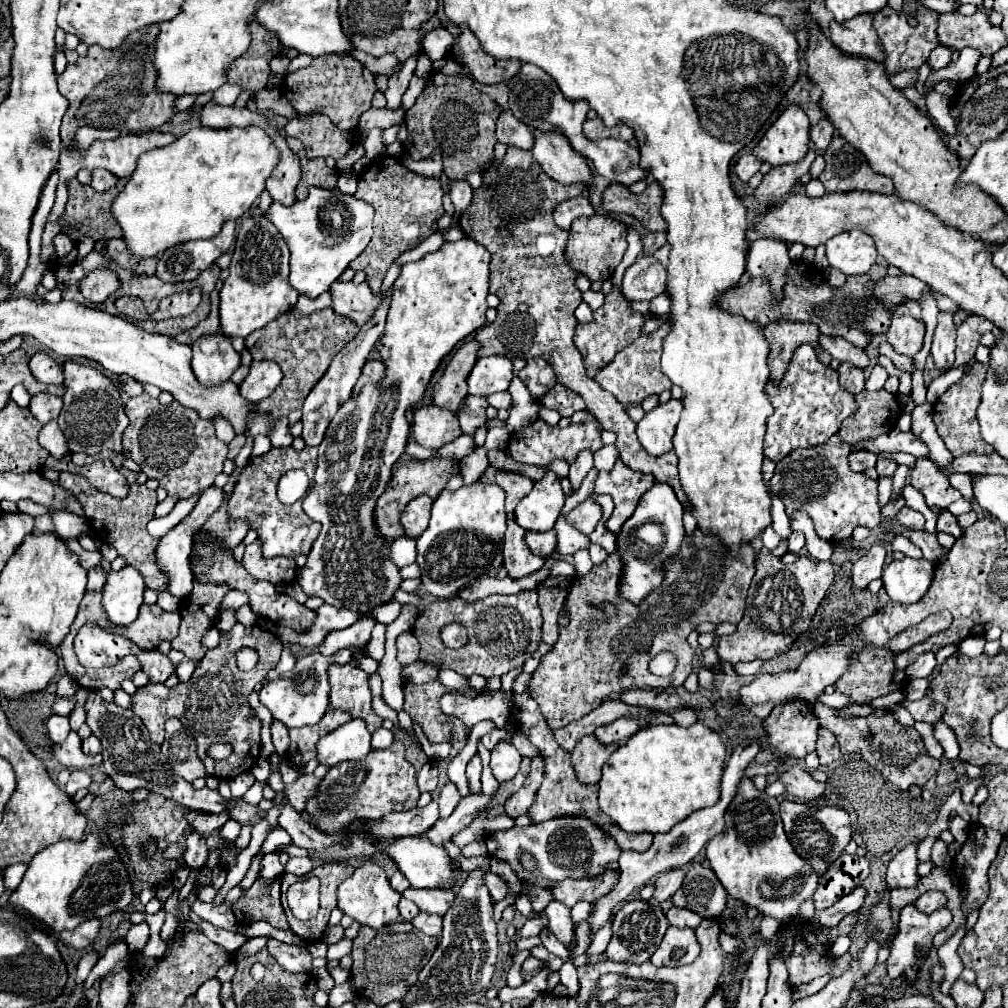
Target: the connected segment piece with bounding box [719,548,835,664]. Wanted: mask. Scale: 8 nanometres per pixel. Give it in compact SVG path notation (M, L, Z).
M761 548L755 560L755 576L747 594L747 610L735 634L721 636L719 656L731 664L749 660L769 660L777 654L787 652L799 634L803 634L811 618L829 590L835 570L831 562L811 560L799 556L795 564L783 564L781 558L773 556L767 548Z

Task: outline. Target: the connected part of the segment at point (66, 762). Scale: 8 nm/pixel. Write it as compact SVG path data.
M71 732L65 742L55 744L52 748L53 755L63 766L71 770L89 770L103 761L102 755L85 755L81 750L81 738L77 732Z

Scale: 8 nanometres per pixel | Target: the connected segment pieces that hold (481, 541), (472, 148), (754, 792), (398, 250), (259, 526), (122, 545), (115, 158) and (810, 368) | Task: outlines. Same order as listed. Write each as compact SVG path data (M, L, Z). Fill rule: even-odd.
M481 480L461 486L455 492L443 490L439 494L433 502L431 522L417 538L417 564L425 592L437 598L451 598L457 596L461 586L503 566L501 542L507 530L503 500L505 492L501 486Z
M435 72L429 80L429 86L405 116L409 138L403 148L411 158L423 160L441 146L445 150L445 174L451 180L463 180L467 172L475 172L479 166L493 160L493 146L497 144L495 122L499 114L501 108L487 94L479 92L471 78L455 78Z
M745 776L741 778L741 786L737 786L737 794L729 804L725 814L725 830L711 838L709 846L705 848L707 860L723 888L729 892L731 898L757 908L765 916L773 916L779 922L793 920L799 914L801 902L813 896L817 890L817 872L811 870L807 862L793 850L789 838L783 834L783 822L779 814L779 802L765 792L759 792L755 784ZM801 876L801 884L797 886L791 898L763 898L761 896L761 882L769 882L775 888L783 886L789 878Z
M381 156L367 168L367 172L359 176L359 188L355 196L375 208L375 232L369 246L359 254L351 268L363 270L373 294L379 294L381 282L395 258L419 246L425 238L437 232L437 220L445 214L441 202L443 188L437 178L423 178L409 172L397 158Z
M305 446L301 452L297 452L293 448L271 448L267 454L251 458L249 464L243 468L243 472L247 472L247 476L245 474L239 476L235 492L229 500L231 518L245 518L251 524L251 528L257 530L259 540L263 542L265 558L275 558L275 556L295 558L299 554L309 554L309 550L321 530L321 524L313 522L303 512L301 507L303 499L295 502L293 506L285 506L277 500L277 494L275 494L277 482L285 472L289 472L293 468L301 468L305 472L315 472L317 448Z
M125 470L129 484L131 484L131 492L127 498L117 500L109 494L99 492L97 488L93 488L83 476L79 474L69 474L69 472L61 472L59 478L59 486L63 486L65 490L69 490L79 502L81 506L85 506L85 516L89 520L89 524L93 526L93 530L97 532L99 540L107 540L109 546L115 546L115 550L127 560L129 566L135 566L141 570L141 574L145 576L147 588L155 590L155 592L163 592L165 590L165 574L161 574L161 570L157 570L157 558L153 558L155 550L157 550L157 542L161 538L153 538L147 532L147 522L155 516L155 506L157 506L157 496L153 490L149 490L145 484L137 484L135 482L135 472ZM99 510L99 512L95 512Z
M141 132L141 134L125 134L125 136L119 136L115 140L95 140L87 150L77 150L77 144L71 142L63 152L61 152L61 158L59 158L59 184L57 184L57 194L55 194L55 204L51 208L51 214L47 218L47 226L45 226L45 232L43 232L43 246L41 246L41 258L47 262L47 264L53 264L57 260L57 254L53 250L53 244L51 240L61 232L61 226L57 226L61 214L65 212L65 206L67 206L67 184L69 180L73 180L77 176L77 172L81 169L97 170L97 168L103 168L103 170L109 170L113 172L117 178L129 178L133 174L133 170L137 168L137 160L143 152L147 150L153 150L153 148L159 148L159 146L167 146L175 140L173 134L169 132Z
M799 346L781 382L769 380L765 392L775 412L767 420L763 454L773 462L779 462L797 448L809 448L827 442L833 434L837 434L841 422L857 412L855 396L841 388L839 374L829 366L821 364L811 346Z

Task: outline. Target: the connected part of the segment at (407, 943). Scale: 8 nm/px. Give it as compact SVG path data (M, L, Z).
M397 922L393 926L385 926L385 930L369 930L369 926L361 926L359 936L353 940L353 968L351 976L361 998L375 1002L377 1006L385 1006L393 1000L401 1000L403 992L413 986L419 970L429 962L435 952L439 940L435 936L427 936L417 930L411 922Z

